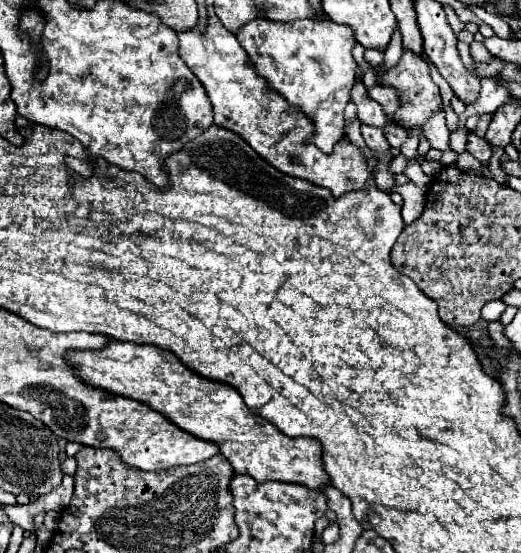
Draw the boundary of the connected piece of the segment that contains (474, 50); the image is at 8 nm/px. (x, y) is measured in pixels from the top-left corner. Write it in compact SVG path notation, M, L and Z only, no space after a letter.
M473 41L470 44L470 53L475 61L482 63L487 63L487 61L494 59L482 42Z

